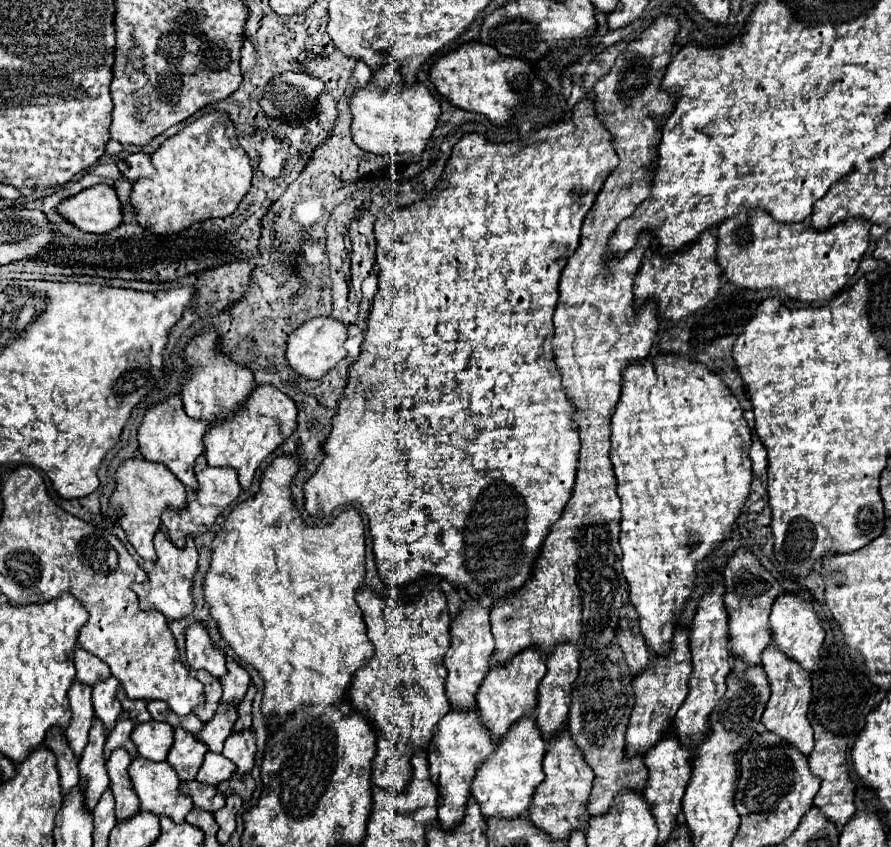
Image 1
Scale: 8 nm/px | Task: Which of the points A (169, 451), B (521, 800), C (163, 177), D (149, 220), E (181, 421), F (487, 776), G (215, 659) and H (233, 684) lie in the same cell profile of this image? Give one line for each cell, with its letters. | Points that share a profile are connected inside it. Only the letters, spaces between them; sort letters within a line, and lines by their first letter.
A E
B F
C D
G
H

